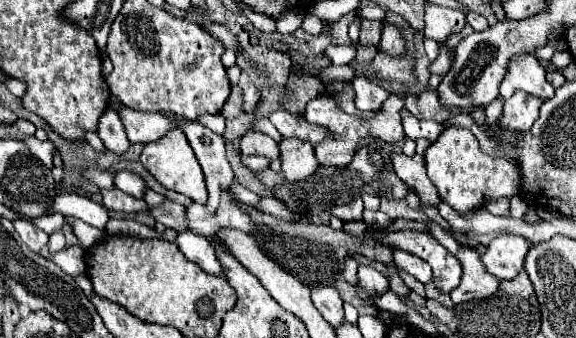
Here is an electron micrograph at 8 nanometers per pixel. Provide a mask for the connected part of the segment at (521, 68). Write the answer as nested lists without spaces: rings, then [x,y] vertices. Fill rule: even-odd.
[[[518,53],[510,59],[506,77],[500,85],[500,95],[512,95],[516,89],[542,99],[550,99],[554,95],[554,87],[546,81],[546,69],[530,53]]]

